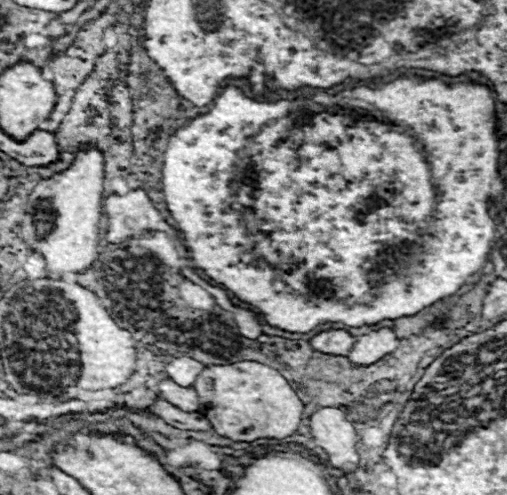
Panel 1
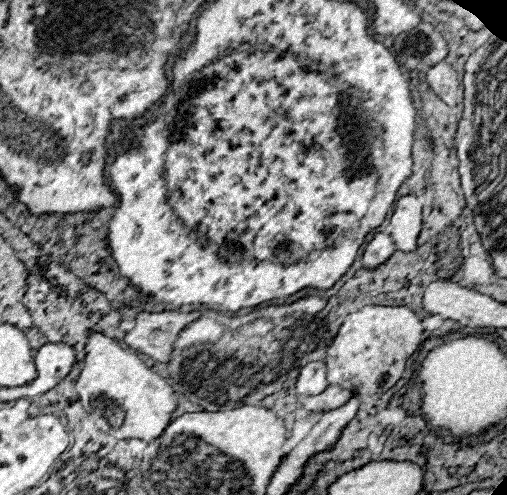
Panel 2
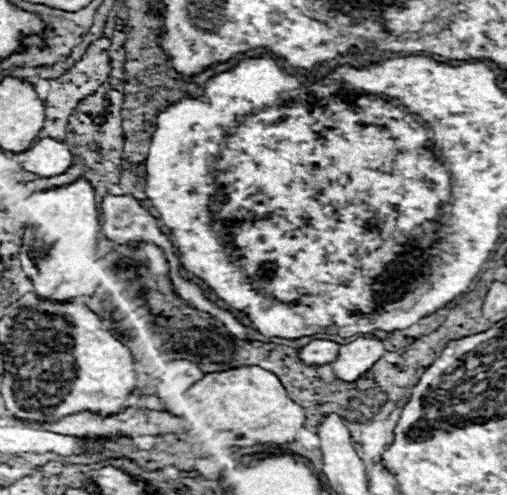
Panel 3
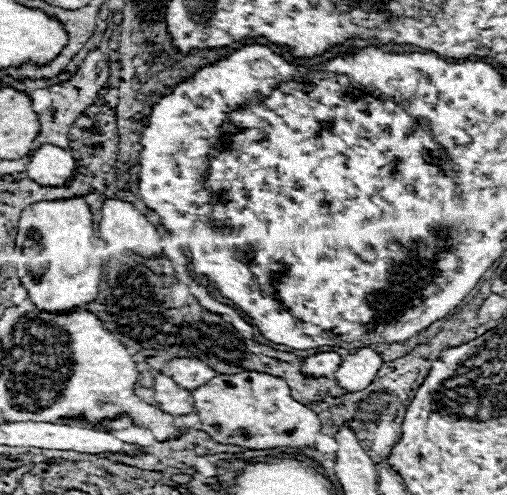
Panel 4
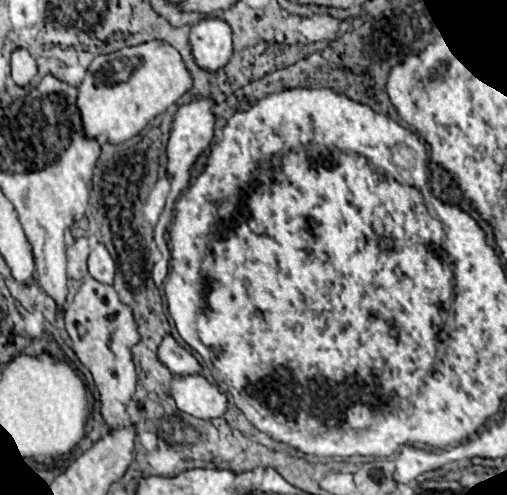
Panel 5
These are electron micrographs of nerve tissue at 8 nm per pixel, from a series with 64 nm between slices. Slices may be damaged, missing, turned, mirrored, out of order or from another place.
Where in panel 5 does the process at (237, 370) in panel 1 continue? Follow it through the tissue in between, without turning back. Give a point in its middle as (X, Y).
(101, 330)

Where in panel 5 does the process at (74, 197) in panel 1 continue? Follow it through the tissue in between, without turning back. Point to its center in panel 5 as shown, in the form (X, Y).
(124, 93)

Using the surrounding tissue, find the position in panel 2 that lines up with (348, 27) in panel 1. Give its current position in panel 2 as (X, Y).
(133, 35)

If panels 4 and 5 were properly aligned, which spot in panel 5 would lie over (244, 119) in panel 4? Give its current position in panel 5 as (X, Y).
(349, 171)

